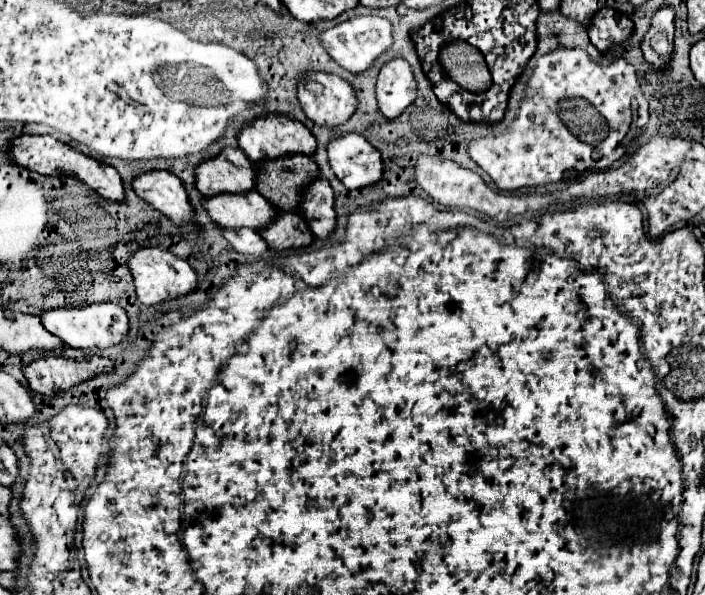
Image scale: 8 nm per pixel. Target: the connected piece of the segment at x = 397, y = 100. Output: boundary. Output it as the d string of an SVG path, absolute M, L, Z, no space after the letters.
M388 61L376 81L376 99L380 111L388 119L396 119L416 99L416 79L408 61Z

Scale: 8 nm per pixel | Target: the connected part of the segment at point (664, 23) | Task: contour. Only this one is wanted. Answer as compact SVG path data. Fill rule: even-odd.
M662 5L650 21L650 29L642 39L644 59L654 67L664 67L674 49L674 11Z

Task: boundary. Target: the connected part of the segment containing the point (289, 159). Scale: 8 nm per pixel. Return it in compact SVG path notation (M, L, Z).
M284 155L284 159L256 163L256 173L256 191L280 211L298 211L302 189L320 175L308 155Z

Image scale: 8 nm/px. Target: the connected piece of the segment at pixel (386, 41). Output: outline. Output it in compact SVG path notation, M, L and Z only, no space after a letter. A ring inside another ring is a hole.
M362 15L362 17L352 17L344 23L338 23L336 27L320 33L320 43L324 51L344 69L352 73L360 73L368 69L378 55L382 55L390 45L392 45L392 25L384 17L376 15Z

